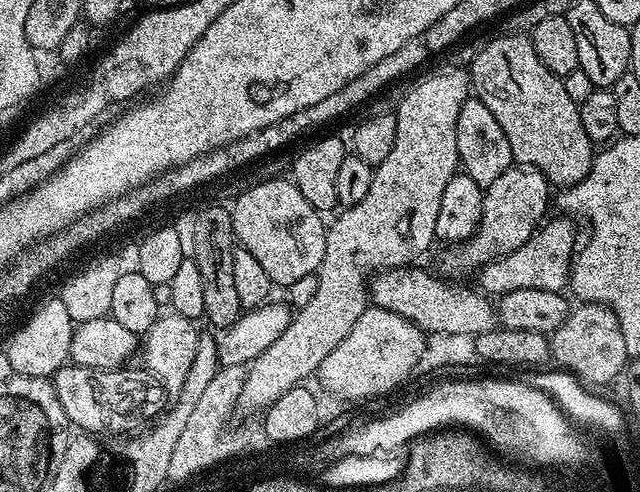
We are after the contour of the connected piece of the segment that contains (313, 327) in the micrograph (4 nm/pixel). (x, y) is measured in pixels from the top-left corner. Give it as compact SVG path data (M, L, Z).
M466 70L463 71L443 71L440 75L431 75L428 79L423 79L403 100L399 103L399 111L394 112L397 121L397 141L393 141L393 149L389 153L389 157L385 157L385 161L381 161L373 170L373 181L369 183L369 193L365 193L365 197L361 197L361 201L357 201L357 205L352 207L344 207L334 216L335 220L330 220L327 227L327 240L325 241L325 257L321 261L318 269L319 284L317 291L313 297L309 298L308 304L298 308L292 314L291 323L285 329L281 337L277 341L269 345L267 349L260 353L249 366L246 368L243 376L243 383L239 387L240 408L244 407L247 411L262 412L269 405L273 405L273 401L277 401L277 397L281 397L281 393L289 393L289 389L306 384L307 378L314 376L319 370L321 361L325 361L325 357L329 357L329 353L333 353L333 349L337 349L337 345L341 345L341 341L345 341L345 337L349 333L349 329L353 329L353 325L357 325L357 317L361 317L361 313L366 311L369 306L369 277L374 276L380 271L387 270L388 267L406 267L414 264L418 255L423 255L430 249L431 243L436 242L435 226L437 225L437 209L441 209L441 193L445 193L445 185L449 185L449 181L456 175L457 168L460 166L459 154L457 153L457 113L461 113L461 105L469 98L469 75Z

